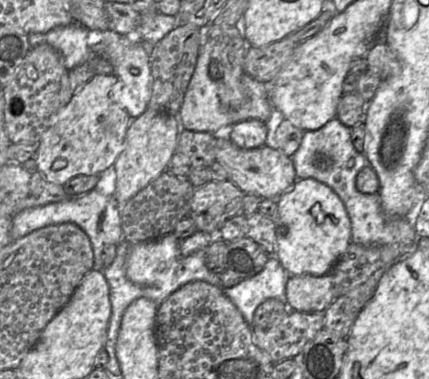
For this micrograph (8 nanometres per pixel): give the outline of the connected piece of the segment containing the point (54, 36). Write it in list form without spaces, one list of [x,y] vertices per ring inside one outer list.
[[[79,23],[60,26],[47,33],[29,33],[28,41],[31,47],[48,44],[62,57],[65,68],[71,69],[85,63],[94,54],[87,39],[89,29]]]

